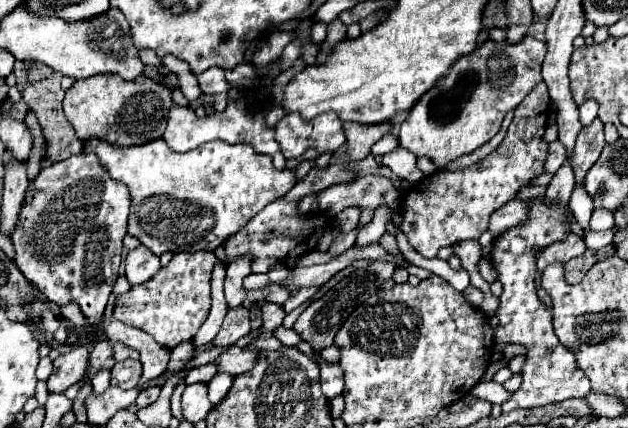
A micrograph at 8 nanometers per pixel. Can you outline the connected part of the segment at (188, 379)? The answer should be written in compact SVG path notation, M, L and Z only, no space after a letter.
M216 362L198 366L188 372L185 377L185 382L187 385L197 382L208 383L217 374L217 372L218 368Z

